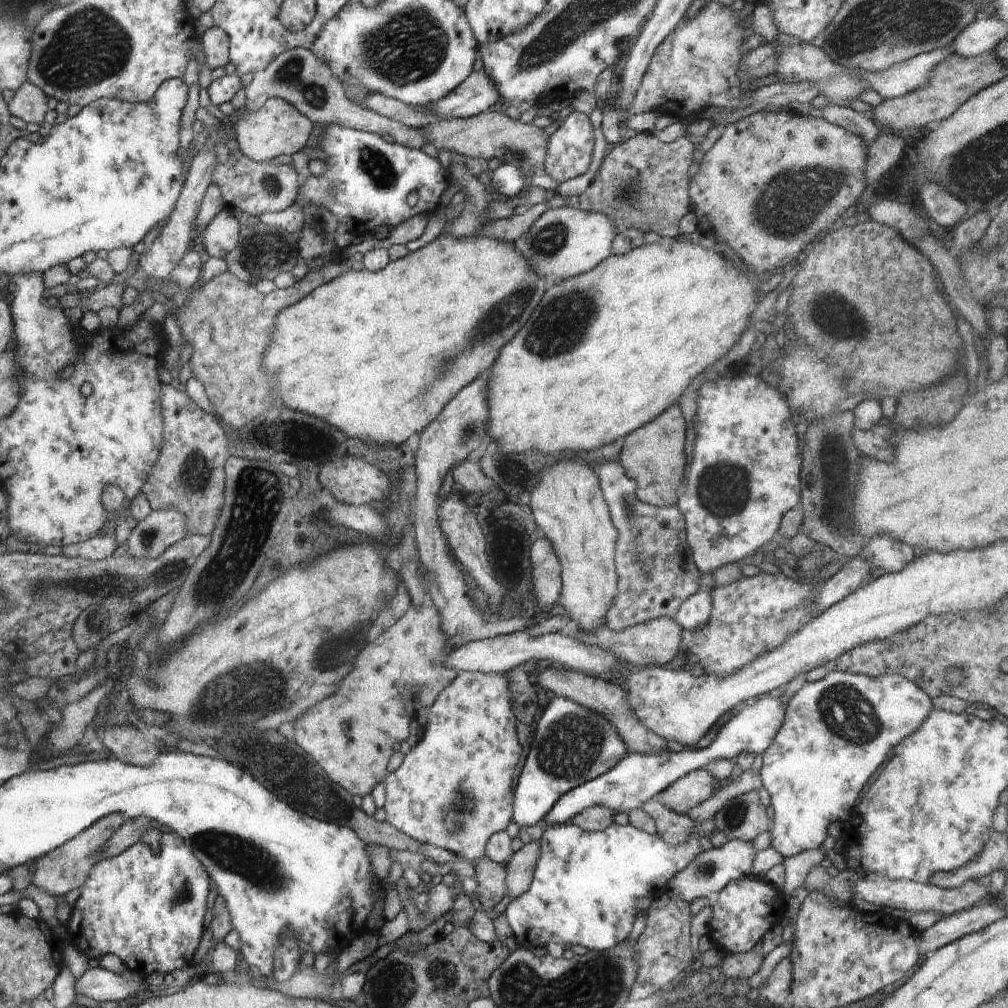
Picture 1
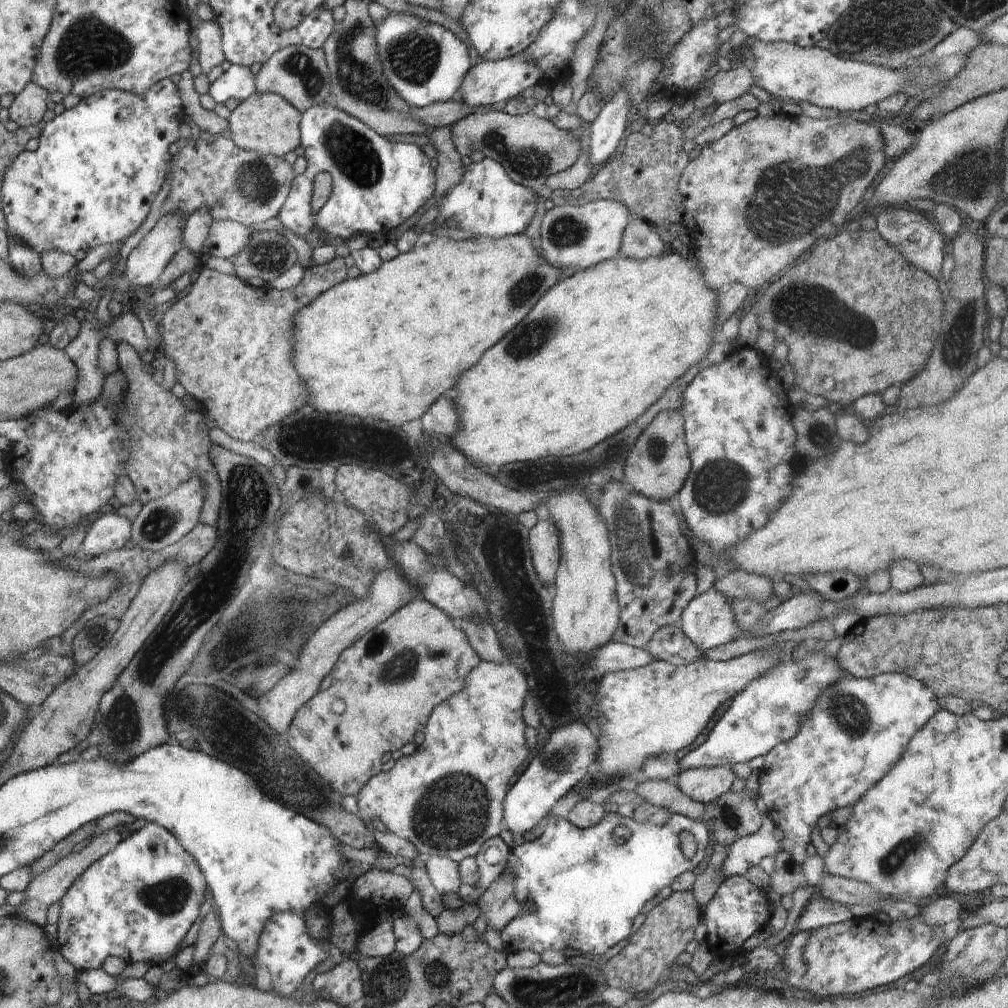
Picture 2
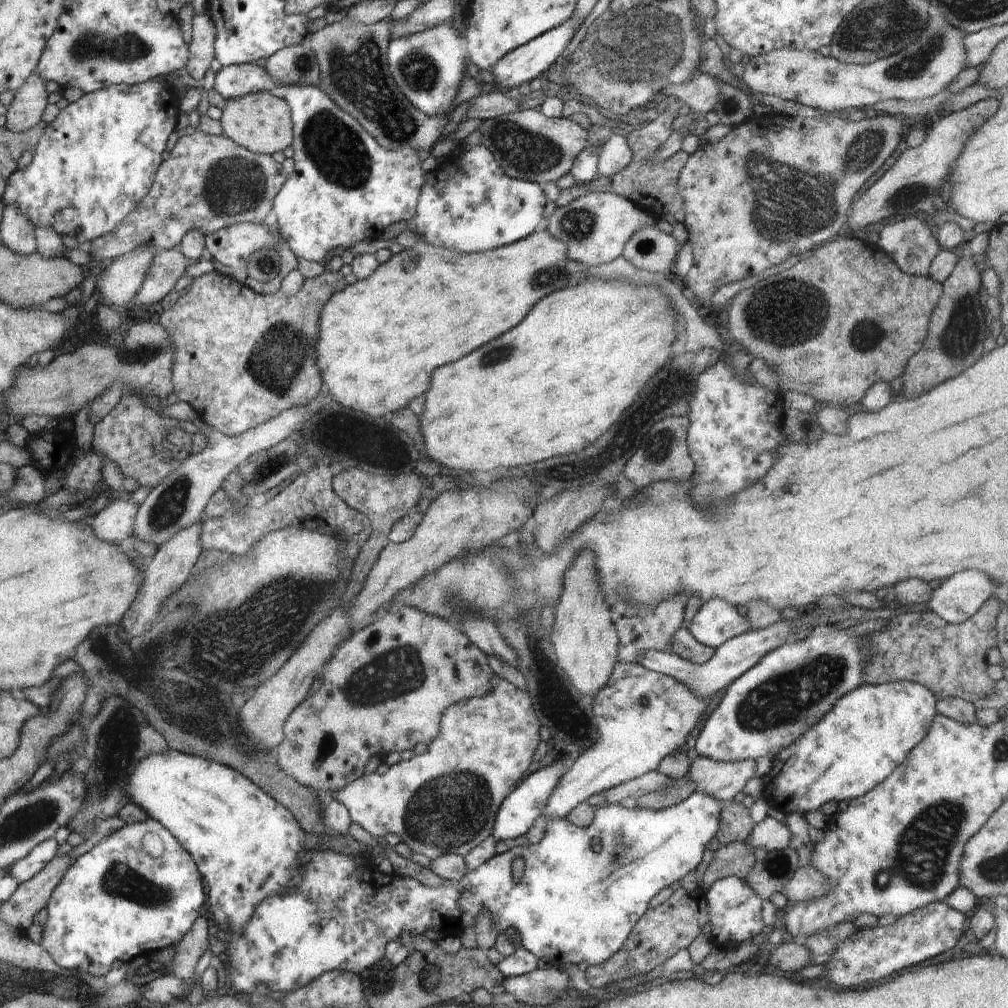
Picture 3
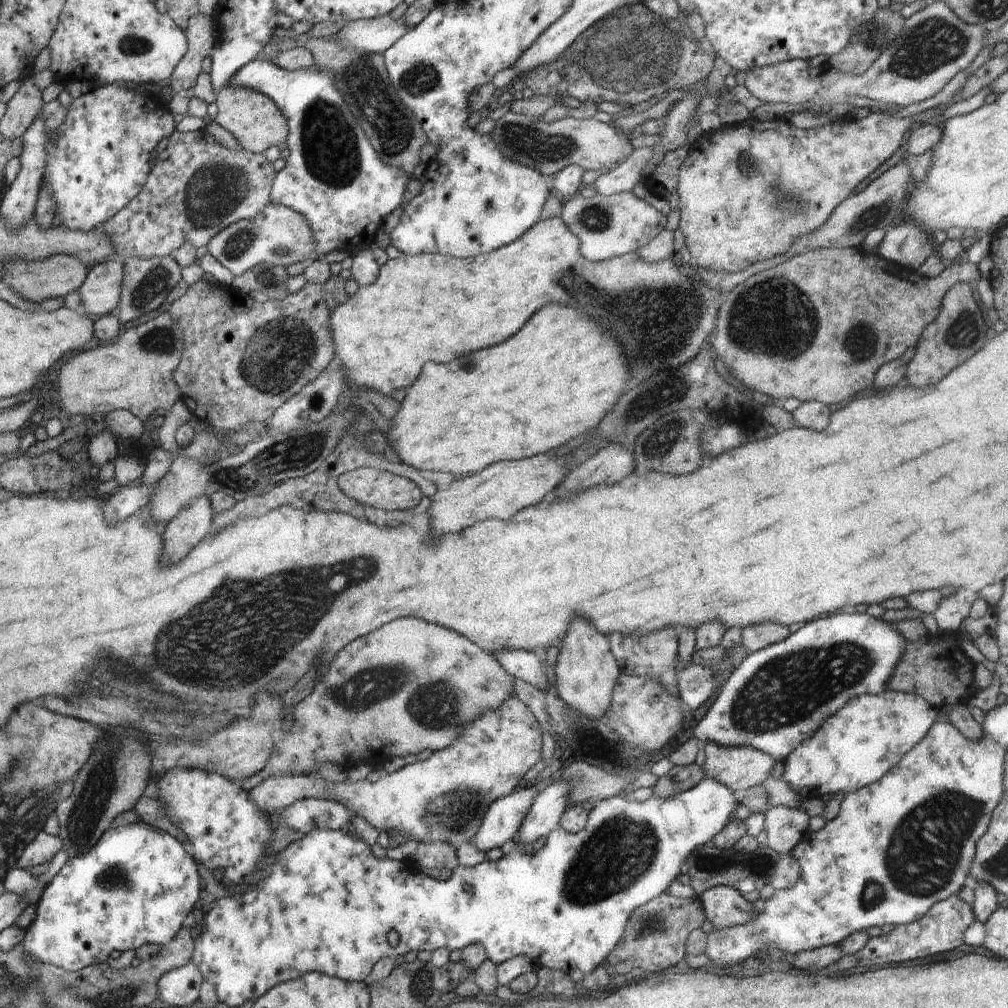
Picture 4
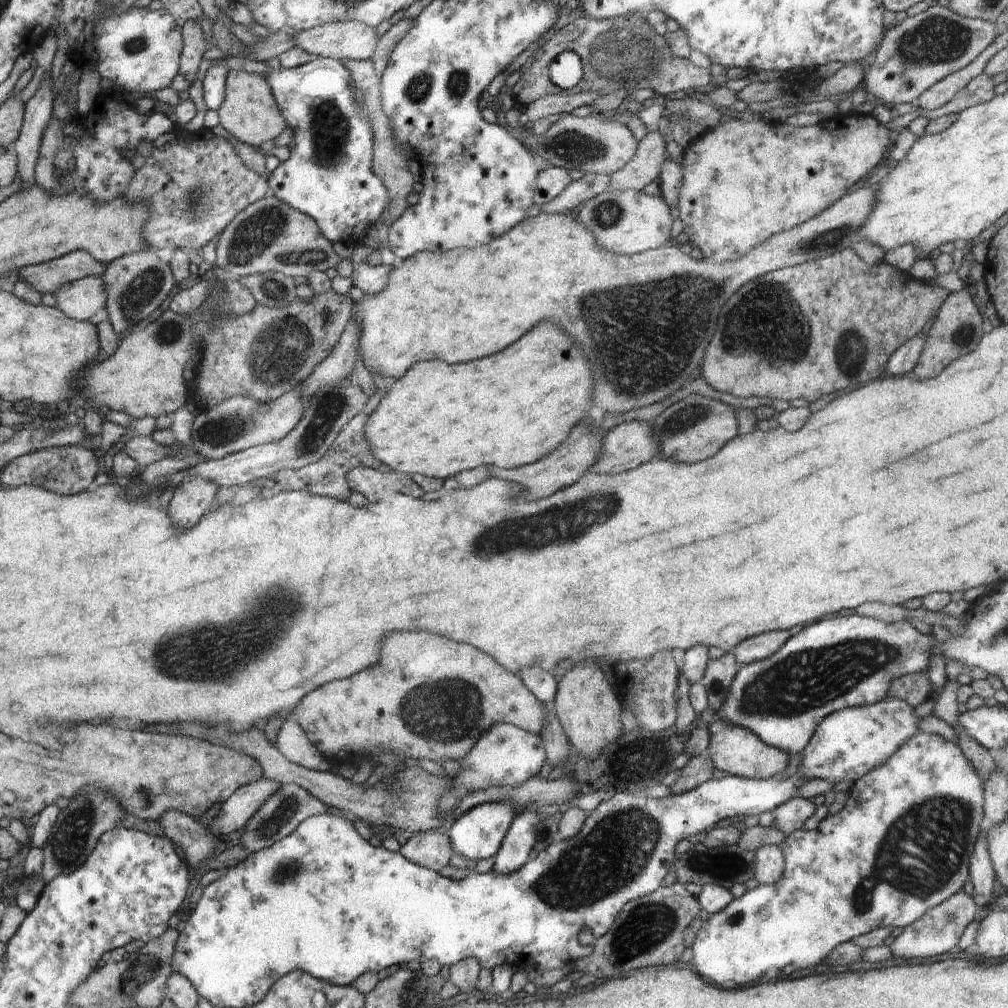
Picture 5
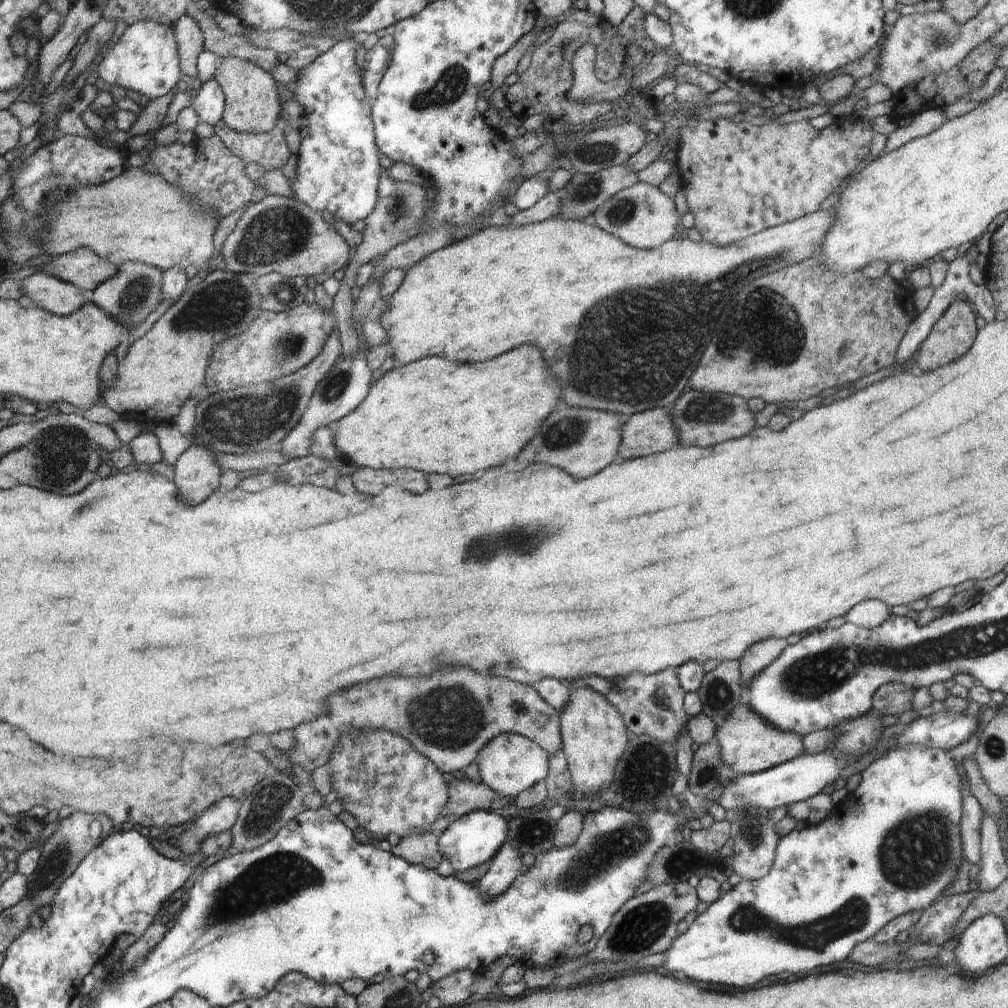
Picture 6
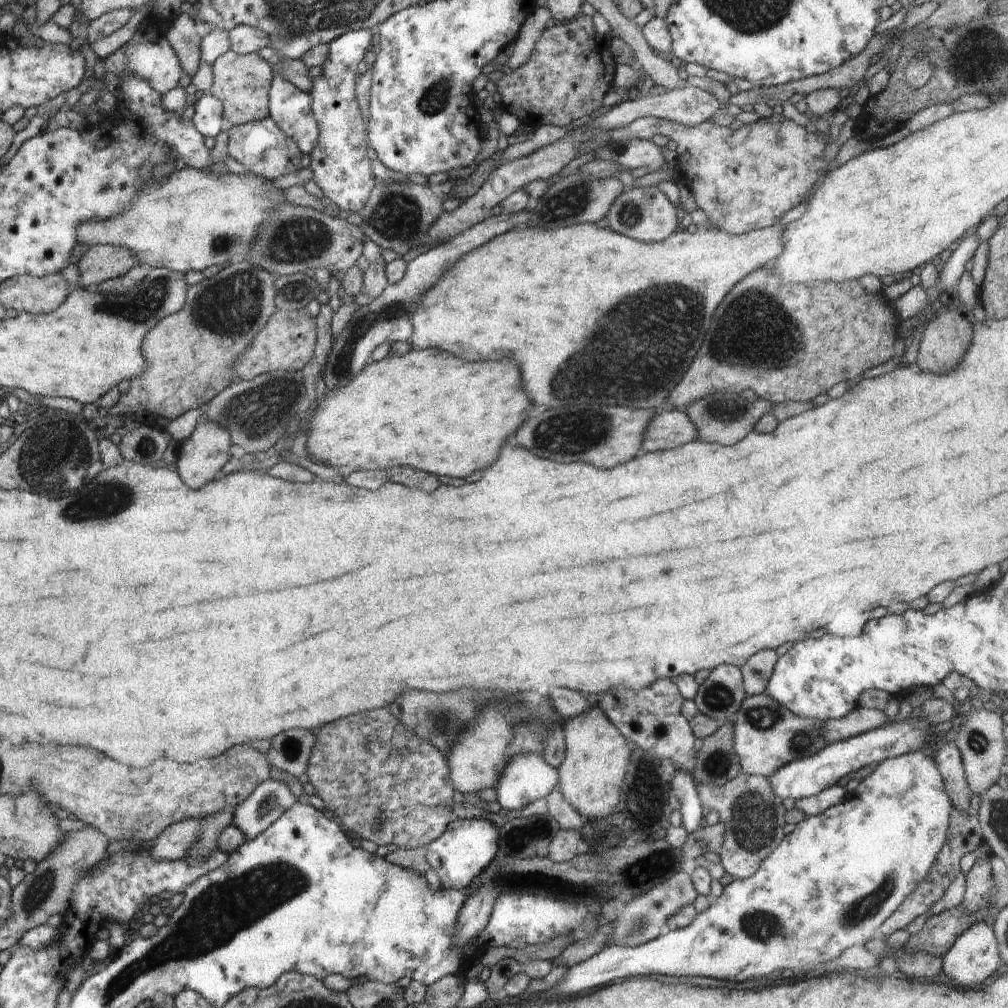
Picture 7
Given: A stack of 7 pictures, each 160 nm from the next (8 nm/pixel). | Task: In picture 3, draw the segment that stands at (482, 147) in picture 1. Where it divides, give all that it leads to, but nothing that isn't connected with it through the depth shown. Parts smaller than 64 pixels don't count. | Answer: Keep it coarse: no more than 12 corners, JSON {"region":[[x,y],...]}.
{"region":[[539,108],[476,130],[506,176],[541,188],[593,145],[589,130]]}

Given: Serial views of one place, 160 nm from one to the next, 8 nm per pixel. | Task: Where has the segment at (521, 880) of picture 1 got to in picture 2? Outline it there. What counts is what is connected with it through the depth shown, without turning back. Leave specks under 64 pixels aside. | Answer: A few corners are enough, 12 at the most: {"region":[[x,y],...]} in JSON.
{"region":[[503,871],[476,902],[498,932],[518,914],[514,879]]}

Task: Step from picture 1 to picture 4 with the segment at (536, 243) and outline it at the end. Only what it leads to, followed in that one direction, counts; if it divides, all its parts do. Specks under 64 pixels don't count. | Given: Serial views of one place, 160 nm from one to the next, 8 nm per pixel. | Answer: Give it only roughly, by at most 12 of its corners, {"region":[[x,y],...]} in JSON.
{"region":[[633,192],[578,193],[561,219],[596,262],[633,253],[666,216]]}

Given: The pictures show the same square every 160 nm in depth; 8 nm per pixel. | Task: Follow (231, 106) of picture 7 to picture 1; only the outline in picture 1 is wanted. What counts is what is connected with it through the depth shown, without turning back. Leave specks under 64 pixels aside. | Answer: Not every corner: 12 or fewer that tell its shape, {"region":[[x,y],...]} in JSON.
{"region":[[270,97],[234,121],[239,150],[272,161],[304,150],[312,121]]}

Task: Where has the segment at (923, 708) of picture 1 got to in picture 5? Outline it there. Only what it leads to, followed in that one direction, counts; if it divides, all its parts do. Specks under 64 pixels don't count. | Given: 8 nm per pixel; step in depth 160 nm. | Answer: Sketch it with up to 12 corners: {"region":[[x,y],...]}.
{"region":[[883,697],[822,719],[801,752],[805,781],[853,782],[916,733]]}

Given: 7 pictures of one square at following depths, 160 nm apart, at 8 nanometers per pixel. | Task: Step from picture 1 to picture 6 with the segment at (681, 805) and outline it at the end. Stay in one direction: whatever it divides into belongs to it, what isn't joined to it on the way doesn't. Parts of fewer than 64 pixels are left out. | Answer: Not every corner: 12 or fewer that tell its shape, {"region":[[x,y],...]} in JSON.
{"region":[[739,702],[717,727],[736,776],[804,754],[801,736]]}

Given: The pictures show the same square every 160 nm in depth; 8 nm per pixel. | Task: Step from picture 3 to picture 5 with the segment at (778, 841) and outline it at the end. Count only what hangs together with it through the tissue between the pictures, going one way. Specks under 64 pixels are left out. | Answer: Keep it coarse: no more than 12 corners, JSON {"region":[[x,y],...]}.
{"region":[[790,797],[771,810],[772,827],[786,840],[802,829],[816,808]]}

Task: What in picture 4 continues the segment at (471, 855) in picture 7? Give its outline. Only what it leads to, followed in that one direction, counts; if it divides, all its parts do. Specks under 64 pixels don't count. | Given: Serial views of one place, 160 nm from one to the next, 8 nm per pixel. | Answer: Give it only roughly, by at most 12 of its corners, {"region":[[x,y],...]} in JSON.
{"region":[[518,787],[489,804],[475,845],[508,848],[539,792]]}

